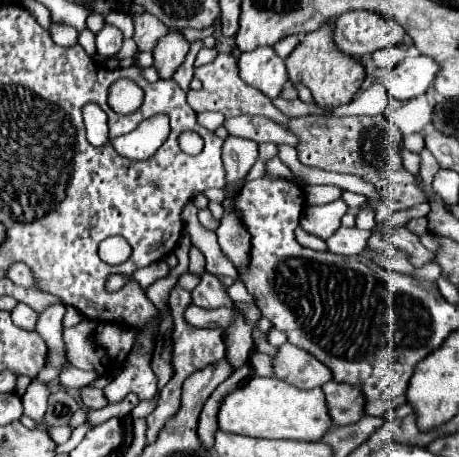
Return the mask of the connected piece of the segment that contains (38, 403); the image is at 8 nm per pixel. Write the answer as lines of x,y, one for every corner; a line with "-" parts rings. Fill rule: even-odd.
33,379
25,391
25,395
21,397
23,407
25,407
25,415
29,415
33,421
41,423
43,427
43,419
45,419
45,409
47,409
47,397
49,397
49,387
45,381
37,381

